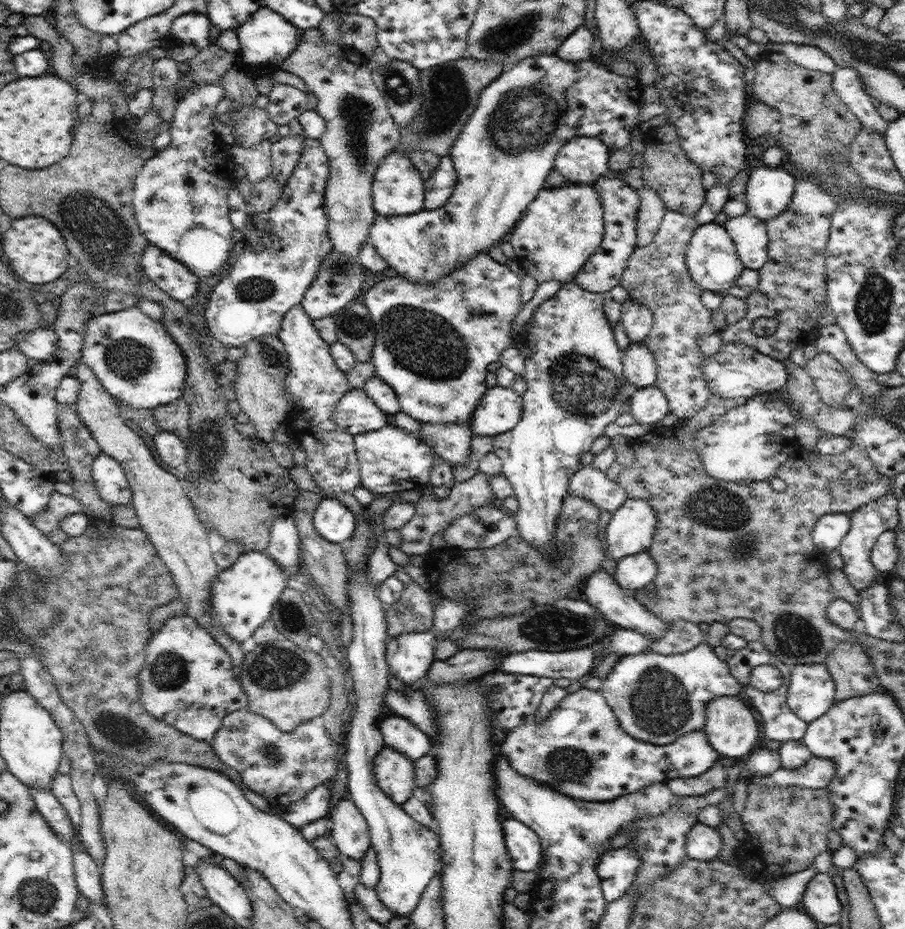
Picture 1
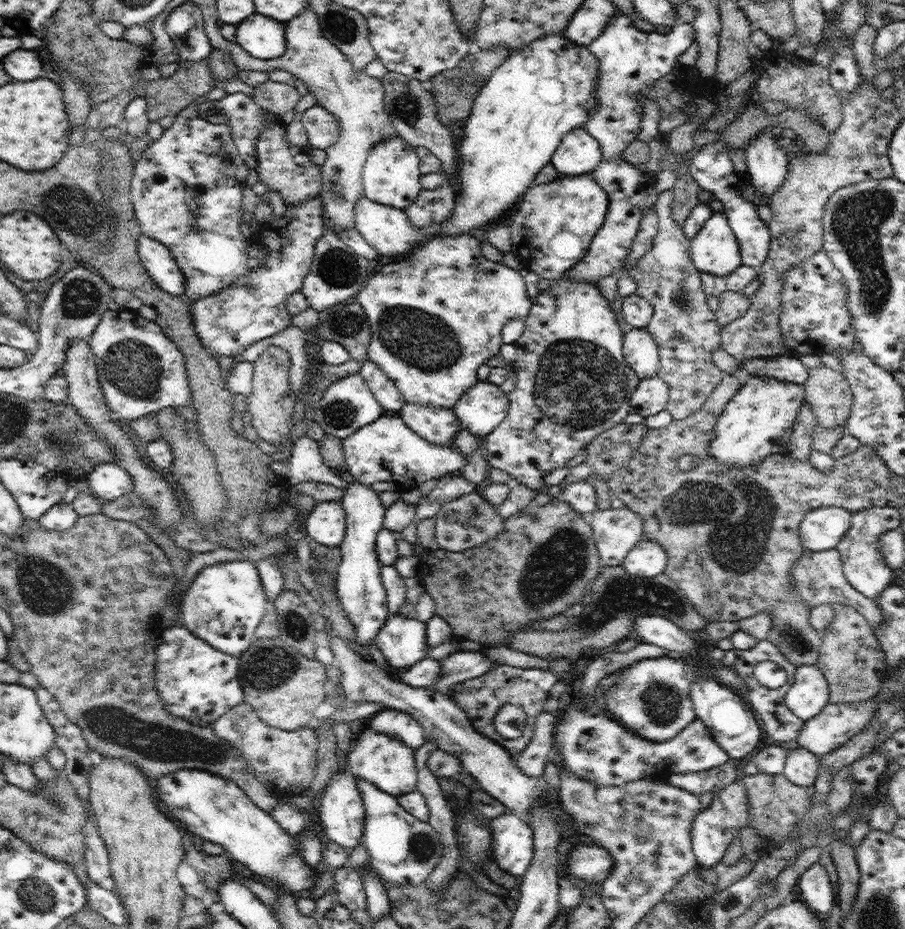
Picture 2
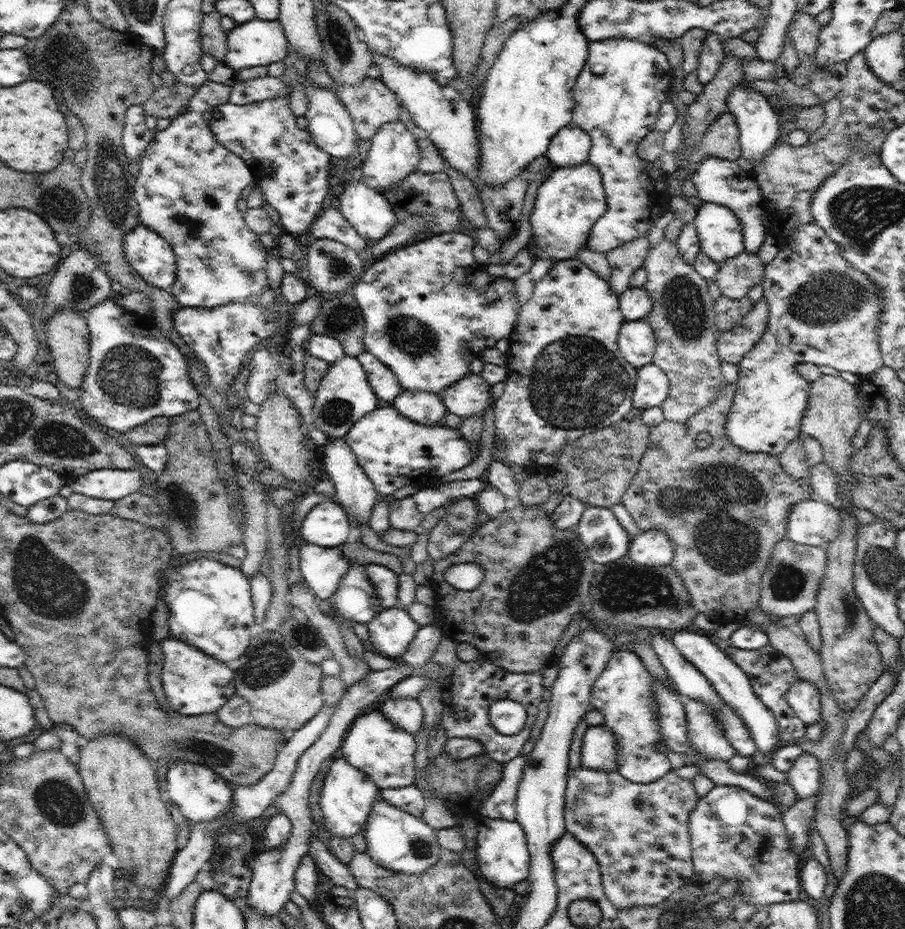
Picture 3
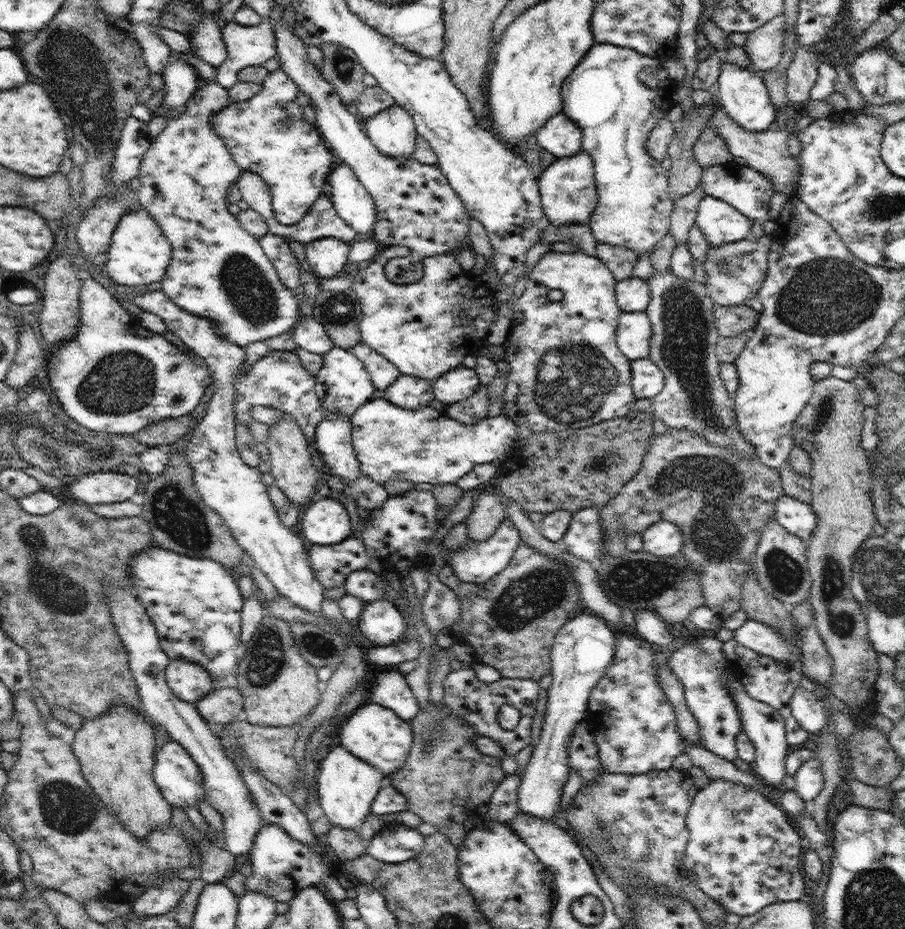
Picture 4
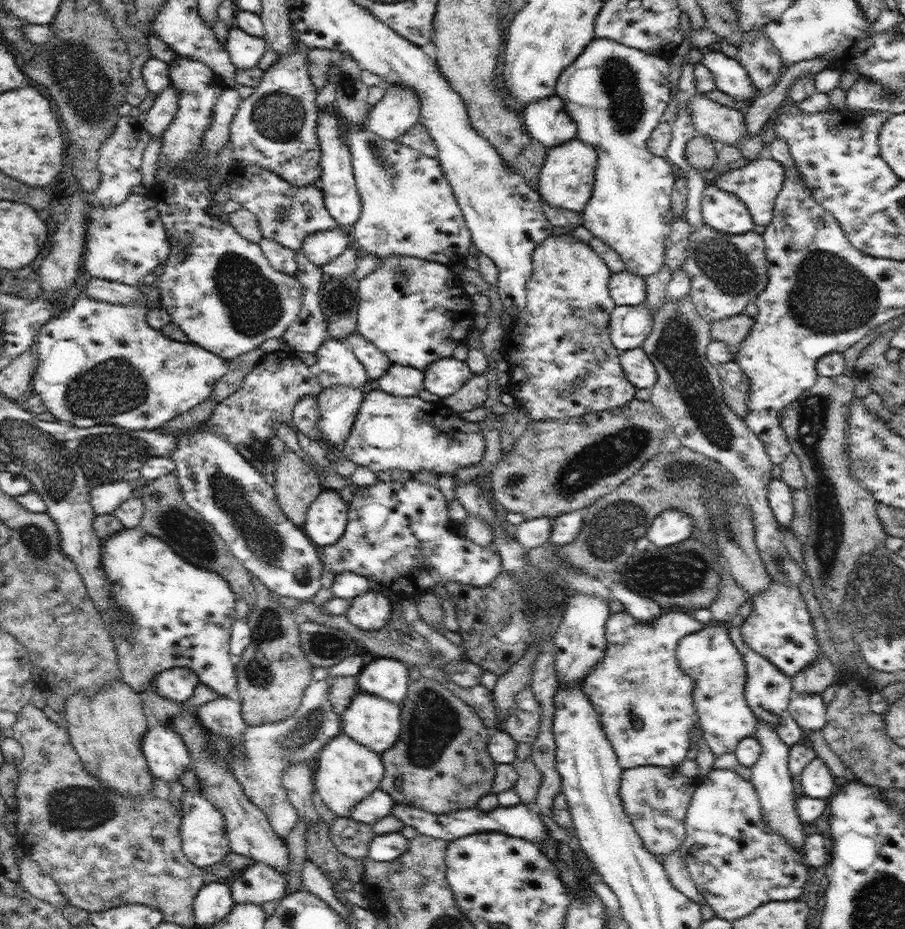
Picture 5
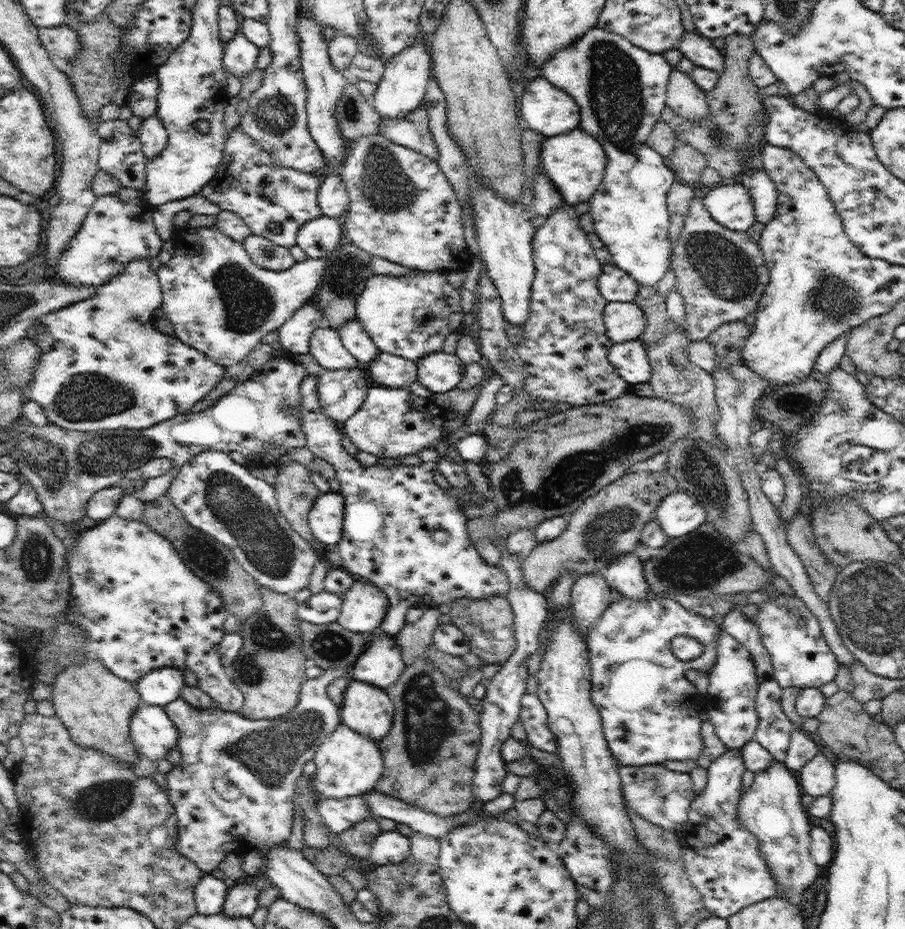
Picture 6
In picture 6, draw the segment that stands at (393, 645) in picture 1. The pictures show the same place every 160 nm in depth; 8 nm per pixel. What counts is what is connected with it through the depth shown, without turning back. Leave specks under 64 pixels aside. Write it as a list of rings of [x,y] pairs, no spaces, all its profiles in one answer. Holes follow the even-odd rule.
[[[357,578],[342,595],[337,623],[352,632],[371,635],[379,631],[389,609],[386,594],[373,582]]]

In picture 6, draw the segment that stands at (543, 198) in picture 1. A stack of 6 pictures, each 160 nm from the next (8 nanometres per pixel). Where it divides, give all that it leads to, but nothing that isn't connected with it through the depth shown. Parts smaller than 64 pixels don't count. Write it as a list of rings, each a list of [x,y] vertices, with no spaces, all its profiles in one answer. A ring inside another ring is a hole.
[[[579,126],[558,136],[546,136],[540,151],[541,166],[567,204],[589,201],[602,183],[607,158],[603,146]]]

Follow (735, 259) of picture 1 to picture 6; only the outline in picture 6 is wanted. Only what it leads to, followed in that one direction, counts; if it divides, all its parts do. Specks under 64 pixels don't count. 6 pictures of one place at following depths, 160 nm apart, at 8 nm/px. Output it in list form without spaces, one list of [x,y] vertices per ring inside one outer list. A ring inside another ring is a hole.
[[[740,182],[712,186],[702,199],[712,218],[728,229],[746,232],[757,221],[749,190]]]

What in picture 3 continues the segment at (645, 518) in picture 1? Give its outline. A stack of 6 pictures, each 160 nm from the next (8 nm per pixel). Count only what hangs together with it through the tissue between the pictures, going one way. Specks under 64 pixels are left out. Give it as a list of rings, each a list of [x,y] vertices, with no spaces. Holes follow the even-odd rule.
[[[588,506],[575,530],[595,563],[608,564],[629,554],[630,537],[610,508]]]

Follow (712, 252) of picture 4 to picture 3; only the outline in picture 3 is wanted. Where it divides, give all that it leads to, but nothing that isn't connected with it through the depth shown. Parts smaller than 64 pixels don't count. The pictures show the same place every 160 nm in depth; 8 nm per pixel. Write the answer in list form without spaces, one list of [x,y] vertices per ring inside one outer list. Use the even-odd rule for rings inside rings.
[[[747,250],[716,264],[718,272],[715,284],[718,285],[722,295],[733,299],[746,296],[765,275],[765,266],[758,254],[752,254]]]

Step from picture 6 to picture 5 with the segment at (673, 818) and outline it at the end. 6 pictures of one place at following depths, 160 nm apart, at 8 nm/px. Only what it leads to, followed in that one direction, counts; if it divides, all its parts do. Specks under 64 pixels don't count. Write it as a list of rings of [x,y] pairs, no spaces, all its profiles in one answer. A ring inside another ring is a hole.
[[[677,766],[674,767],[634,767],[621,772],[621,783],[619,786],[620,799],[626,815],[632,820],[632,827],[638,833],[642,844],[648,852],[652,853],[656,859],[663,854],[679,851],[679,847],[686,837],[685,817],[690,807],[692,796],[697,789],[699,780],[694,777],[684,776]]]

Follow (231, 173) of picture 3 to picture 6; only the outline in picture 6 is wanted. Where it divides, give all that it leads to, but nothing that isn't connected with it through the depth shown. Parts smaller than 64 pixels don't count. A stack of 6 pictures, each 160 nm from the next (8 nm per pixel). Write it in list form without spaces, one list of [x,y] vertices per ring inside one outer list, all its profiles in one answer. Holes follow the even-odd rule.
[[[186,227],[178,236],[172,234],[174,256],[156,274],[163,292],[163,318],[174,325],[175,337],[227,368],[246,358],[269,332],[279,330],[294,313],[314,299],[320,279],[326,272],[328,258],[310,258],[282,271],[259,267],[247,253],[242,241],[231,239],[218,227]]]

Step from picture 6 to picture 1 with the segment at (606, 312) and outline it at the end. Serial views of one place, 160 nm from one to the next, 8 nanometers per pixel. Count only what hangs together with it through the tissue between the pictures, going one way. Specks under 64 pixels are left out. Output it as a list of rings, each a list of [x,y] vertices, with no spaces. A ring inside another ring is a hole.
[[[646,342],[630,343],[623,352],[622,365],[632,390],[638,391],[655,385],[658,367],[654,361],[654,353],[648,349]]]

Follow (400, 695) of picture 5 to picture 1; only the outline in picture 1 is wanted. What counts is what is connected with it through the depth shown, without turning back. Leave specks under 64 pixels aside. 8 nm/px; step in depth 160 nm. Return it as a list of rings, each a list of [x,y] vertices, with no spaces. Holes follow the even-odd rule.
[[[391,714],[382,718],[378,725],[385,744],[396,748],[412,761],[432,752],[432,739],[407,718]]]

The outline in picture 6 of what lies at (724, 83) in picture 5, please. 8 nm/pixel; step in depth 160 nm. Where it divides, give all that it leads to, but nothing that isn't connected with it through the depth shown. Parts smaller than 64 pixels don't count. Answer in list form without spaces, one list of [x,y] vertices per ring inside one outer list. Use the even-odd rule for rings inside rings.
[[[685,31],[682,40],[675,46],[684,57],[691,60],[696,67],[704,67],[721,73],[725,67],[725,60],[722,58],[722,51],[708,38],[700,33]]]

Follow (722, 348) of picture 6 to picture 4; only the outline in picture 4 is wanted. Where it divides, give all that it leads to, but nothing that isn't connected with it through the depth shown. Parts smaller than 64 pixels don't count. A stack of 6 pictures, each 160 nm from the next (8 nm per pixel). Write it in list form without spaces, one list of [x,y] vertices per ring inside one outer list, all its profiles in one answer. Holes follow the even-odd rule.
[[[715,305],[713,318],[721,338],[732,338],[746,330],[754,330],[759,322],[758,311],[747,305]]]

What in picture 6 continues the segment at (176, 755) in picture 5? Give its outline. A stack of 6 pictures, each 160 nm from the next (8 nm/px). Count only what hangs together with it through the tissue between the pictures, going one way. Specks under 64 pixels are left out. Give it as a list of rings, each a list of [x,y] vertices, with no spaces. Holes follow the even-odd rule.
[[[149,704],[136,709],[130,723],[131,741],[136,750],[152,762],[166,758],[178,744],[179,730],[162,706]]]

